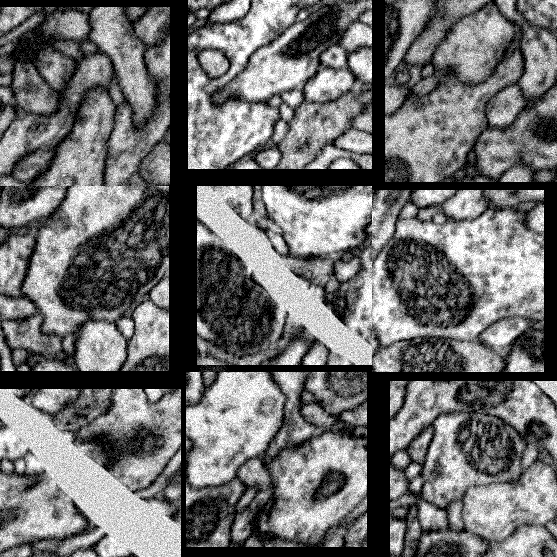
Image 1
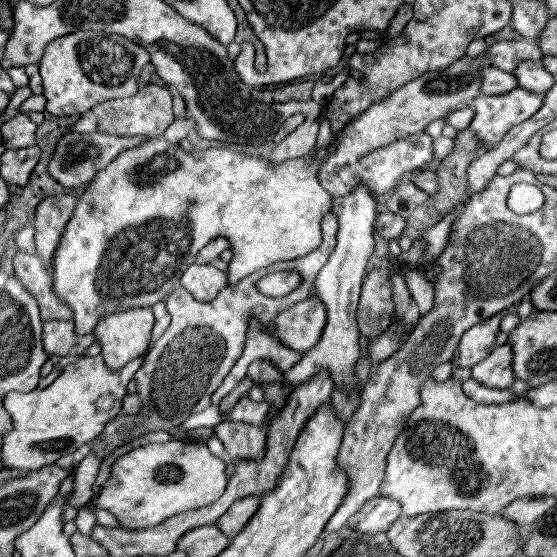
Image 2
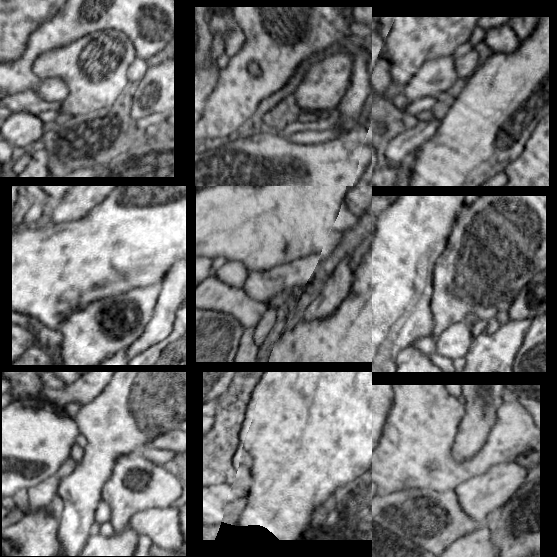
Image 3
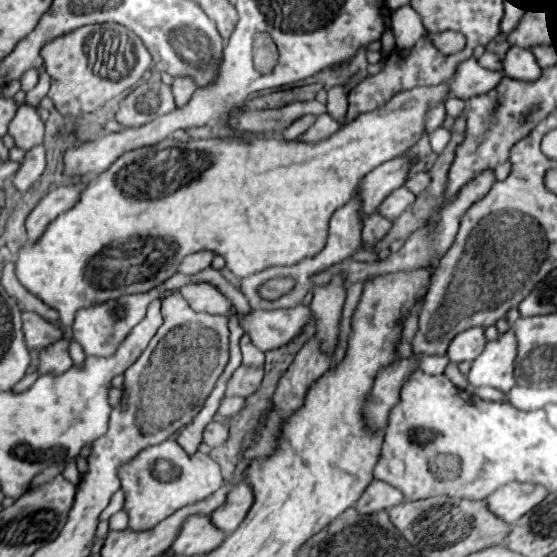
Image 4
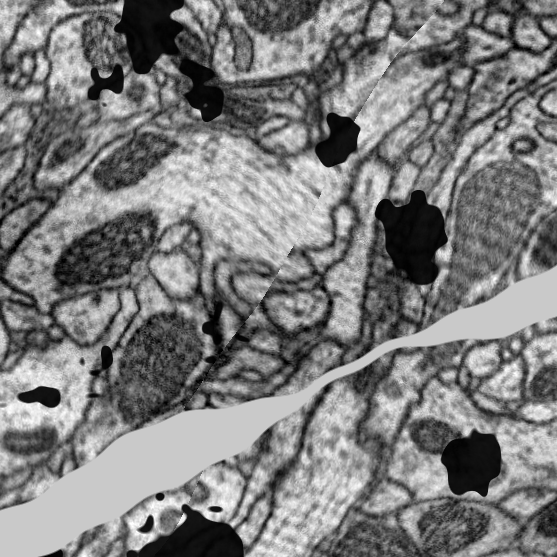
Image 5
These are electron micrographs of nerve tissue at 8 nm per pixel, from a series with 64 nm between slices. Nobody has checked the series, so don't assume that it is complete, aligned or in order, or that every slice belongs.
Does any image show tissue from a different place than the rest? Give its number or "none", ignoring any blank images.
none

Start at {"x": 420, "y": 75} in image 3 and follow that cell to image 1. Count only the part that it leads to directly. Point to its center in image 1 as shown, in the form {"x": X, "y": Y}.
{"x": 338, "y": 59}

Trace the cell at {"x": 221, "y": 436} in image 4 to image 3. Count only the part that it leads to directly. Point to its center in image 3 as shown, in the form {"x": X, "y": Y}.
{"x": 177, "y": 441}

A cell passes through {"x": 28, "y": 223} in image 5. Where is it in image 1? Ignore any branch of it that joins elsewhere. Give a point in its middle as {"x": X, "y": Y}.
{"x": 11, "y": 262}

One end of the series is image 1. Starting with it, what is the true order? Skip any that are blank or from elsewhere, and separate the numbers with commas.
1, 2, 5, 4, 3

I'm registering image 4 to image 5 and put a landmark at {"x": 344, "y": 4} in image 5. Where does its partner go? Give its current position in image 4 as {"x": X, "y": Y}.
{"x": 375, "y": 8}

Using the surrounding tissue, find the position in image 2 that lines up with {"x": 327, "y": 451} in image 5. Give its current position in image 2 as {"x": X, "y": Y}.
{"x": 314, "y": 461}

